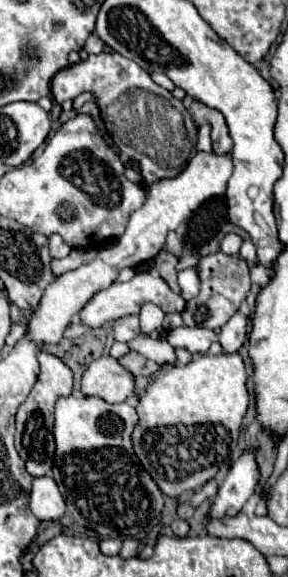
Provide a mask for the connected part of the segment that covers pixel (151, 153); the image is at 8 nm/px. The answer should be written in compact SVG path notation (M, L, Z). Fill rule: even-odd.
M116 52L90 54L86 62L68 66L60 70L52 80L52 96L56 102L76 98L84 90L90 90L100 106L100 116L108 126L108 132L114 136L122 156L134 158L140 164L140 174L146 184L152 184L158 178L176 176L184 164L196 154L196 126L182 106L168 90L160 88L146 70L136 62L122 58ZM128 126L128 134L118 130Z

